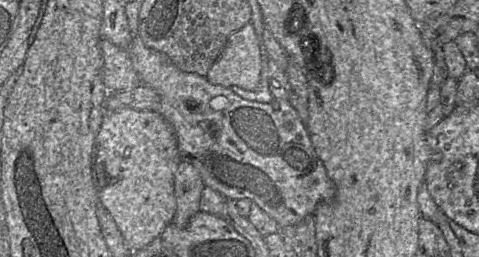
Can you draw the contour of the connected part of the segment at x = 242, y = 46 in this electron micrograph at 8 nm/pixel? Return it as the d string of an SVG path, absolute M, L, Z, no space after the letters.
M249 22L230 35L206 78L214 85L255 90L261 80L264 58L260 37Z

